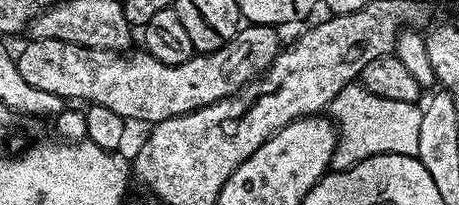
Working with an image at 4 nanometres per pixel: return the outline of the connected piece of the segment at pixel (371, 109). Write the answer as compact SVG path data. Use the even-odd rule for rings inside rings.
M352 83L331 100L329 117L337 126L337 144L331 157L331 169L349 169L373 155L396 153L418 157L417 142L421 136L422 108L416 103L397 103L397 99L381 99L362 84Z

